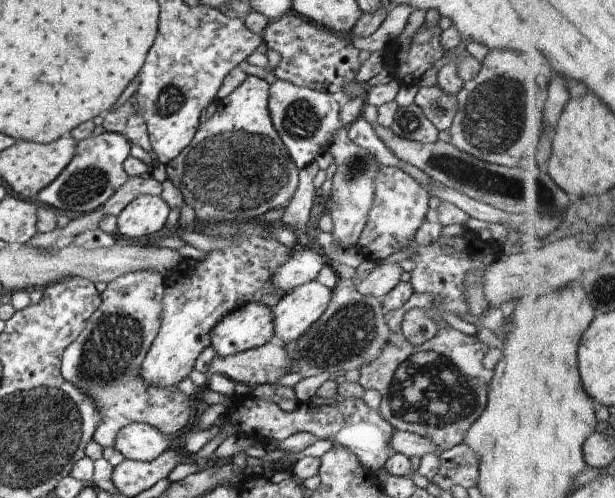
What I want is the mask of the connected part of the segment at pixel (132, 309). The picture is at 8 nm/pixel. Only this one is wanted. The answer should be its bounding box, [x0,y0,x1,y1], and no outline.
[59,269,193,449]

